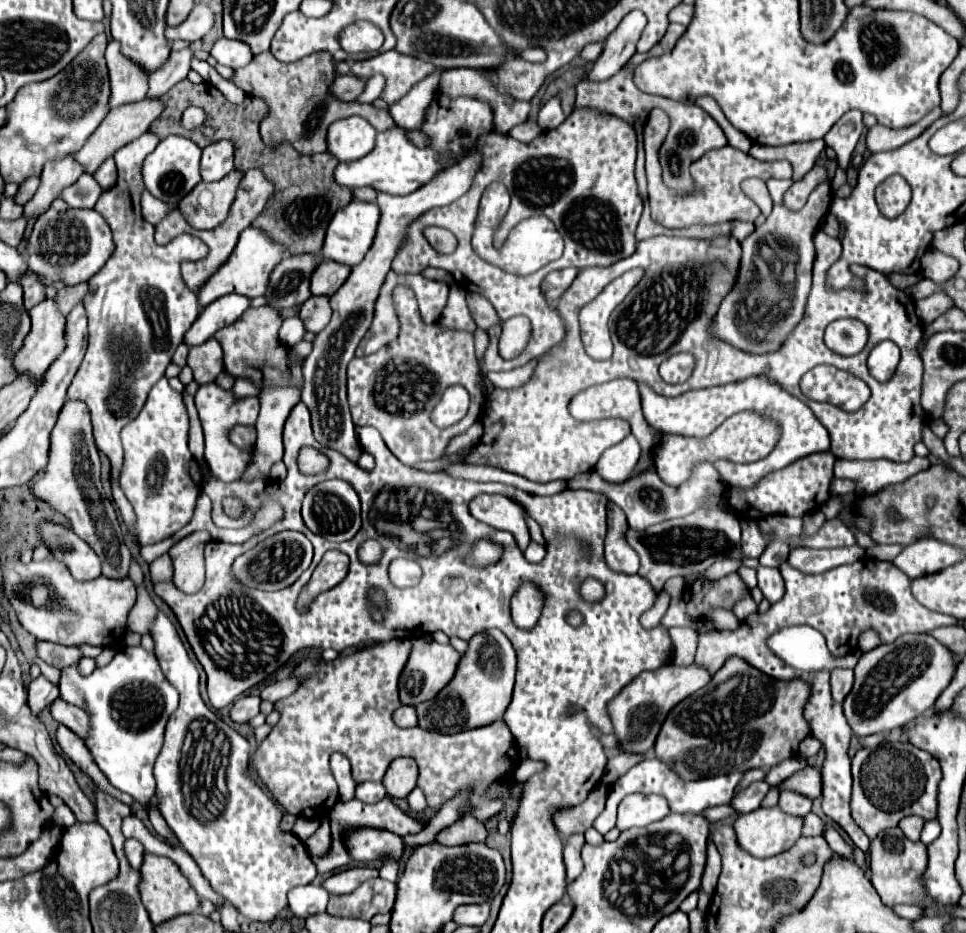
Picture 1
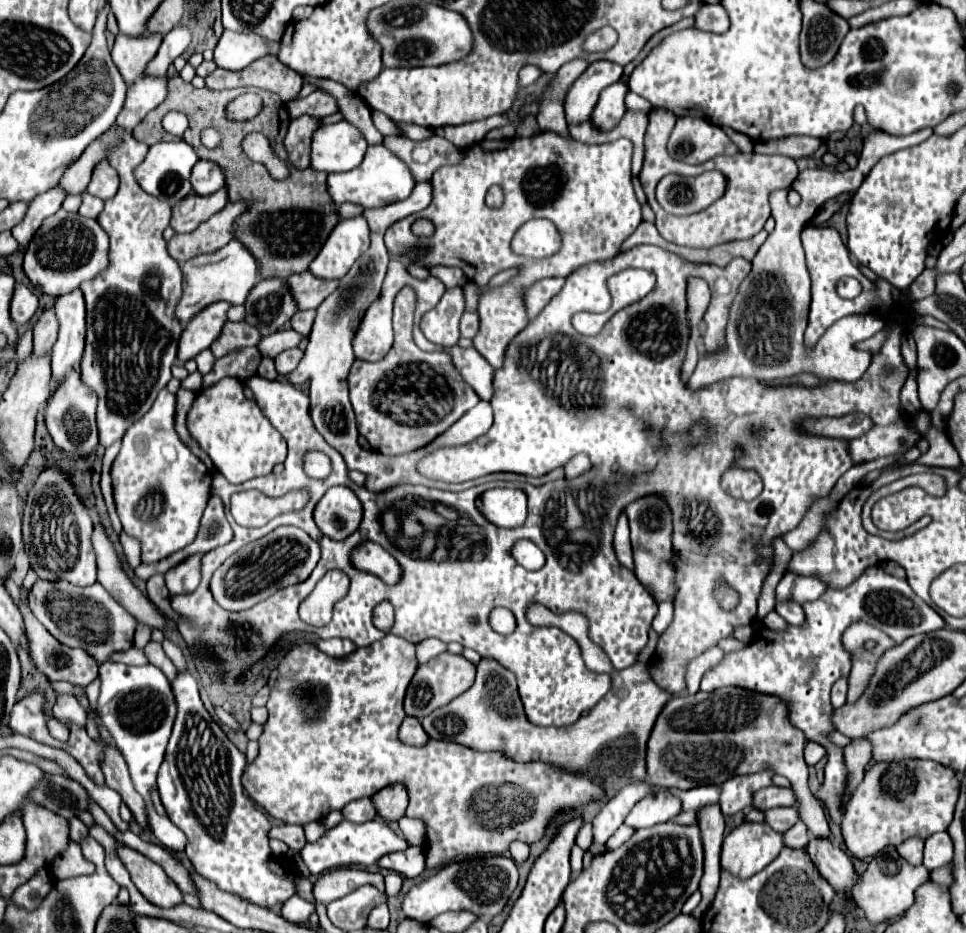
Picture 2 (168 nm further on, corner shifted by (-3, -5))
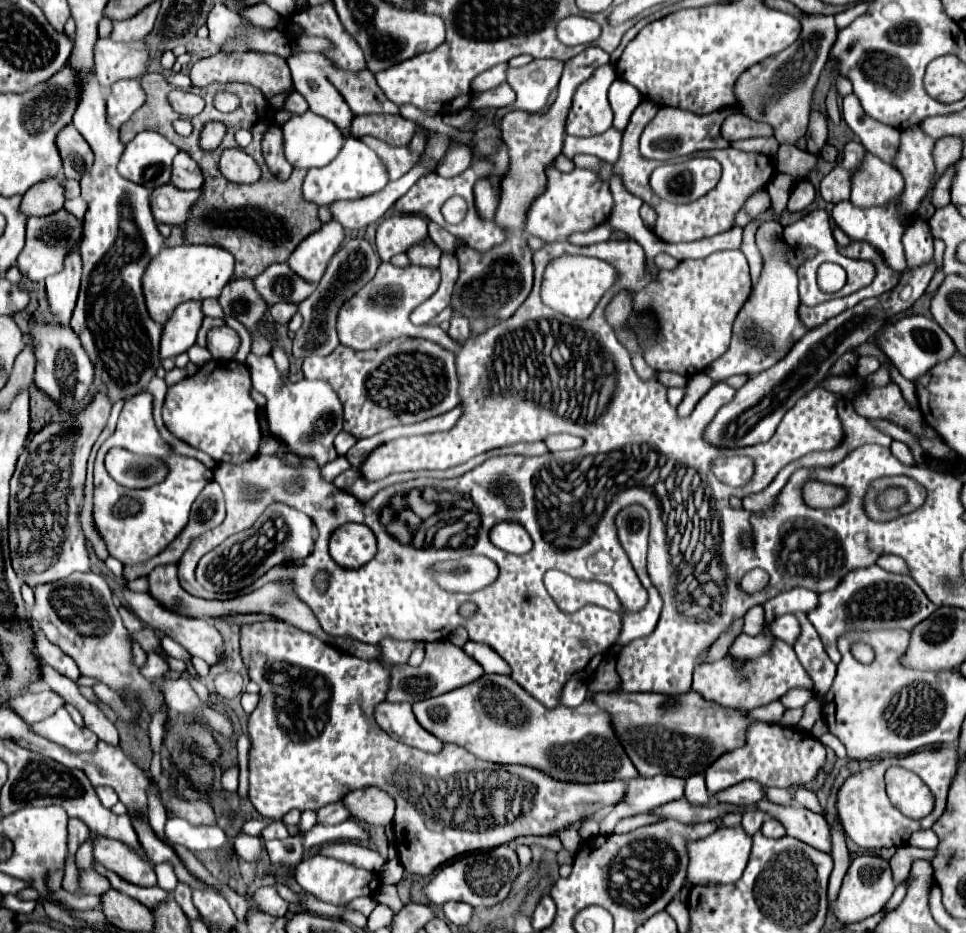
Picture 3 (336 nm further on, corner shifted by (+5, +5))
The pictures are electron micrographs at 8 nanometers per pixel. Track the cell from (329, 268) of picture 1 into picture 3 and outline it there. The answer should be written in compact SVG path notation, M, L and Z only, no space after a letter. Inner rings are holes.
M276 263L268 267L262 275L254 279L254 285L268 305L282 303L282 301L300 303L316 289L314 283L308 283L292 269L288 269L288 263Z

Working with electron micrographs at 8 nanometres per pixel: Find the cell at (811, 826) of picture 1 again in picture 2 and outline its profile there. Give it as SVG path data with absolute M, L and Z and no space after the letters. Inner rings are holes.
M798 821L796 825L792 825L786 833L784 833L784 845L790 849L800 849L804 845L808 845L810 841L810 833L808 827L802 825L802 821Z

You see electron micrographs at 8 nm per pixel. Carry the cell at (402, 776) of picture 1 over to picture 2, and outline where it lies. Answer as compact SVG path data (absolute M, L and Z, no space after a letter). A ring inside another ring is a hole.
M390 785L380 789L372 795L372 805L376 809L376 815L384 821L398 821L408 807L408 795L404 785Z

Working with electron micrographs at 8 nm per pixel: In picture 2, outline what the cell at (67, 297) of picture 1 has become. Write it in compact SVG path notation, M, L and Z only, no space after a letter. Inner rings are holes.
M46 309L38 323L34 325L34 349L32 353L36 357L42 357L42 355L48 355L52 351L52 345L56 341L56 335L58 335L58 325L56 325L56 317L52 313L52 309Z

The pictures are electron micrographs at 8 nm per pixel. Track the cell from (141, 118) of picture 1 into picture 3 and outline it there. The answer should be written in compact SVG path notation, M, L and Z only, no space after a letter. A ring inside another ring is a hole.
M56 175L56 179L44 179L44 183L36 183L24 193L20 209L26 215L50 215L64 205L64 175Z

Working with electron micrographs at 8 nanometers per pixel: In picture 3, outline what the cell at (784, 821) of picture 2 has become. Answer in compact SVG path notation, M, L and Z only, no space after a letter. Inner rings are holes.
M748 807L746 811L744 811L744 817L742 817L742 827L744 827L744 831L748 833L748 835L754 835L760 827L762 827L762 823L764 823L764 811L760 811L758 807Z

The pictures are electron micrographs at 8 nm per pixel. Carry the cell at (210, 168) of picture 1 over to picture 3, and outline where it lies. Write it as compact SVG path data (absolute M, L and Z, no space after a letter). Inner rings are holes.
M180 151L180 155L174 157L172 185L178 189L200 189L204 185L204 175L198 163L188 153Z

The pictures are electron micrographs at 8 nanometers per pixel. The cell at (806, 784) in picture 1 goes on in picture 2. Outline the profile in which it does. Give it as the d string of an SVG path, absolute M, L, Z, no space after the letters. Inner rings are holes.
M776 785L764 787L758 793L754 793L754 797L752 797L752 807L760 809L760 811L766 811L772 807L792 807L794 803L796 803L794 791L776 787Z

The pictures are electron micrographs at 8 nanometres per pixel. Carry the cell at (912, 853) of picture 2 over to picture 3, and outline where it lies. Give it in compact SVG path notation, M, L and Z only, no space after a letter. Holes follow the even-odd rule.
M912 845L898 847L896 853L890 859L890 867L892 867L892 873L894 873L896 883L902 883L904 881L904 877L910 873L910 867L912 867L912 863L916 859L930 861L932 857L934 857L934 851L930 851L930 849L918 849L918 847L912 847Z

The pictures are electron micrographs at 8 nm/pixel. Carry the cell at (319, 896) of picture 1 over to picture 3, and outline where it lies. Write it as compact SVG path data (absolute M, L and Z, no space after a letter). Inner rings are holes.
M260 887L254 895L252 895L260 907L260 911L270 913L274 917L284 917L288 913L288 901L280 897L280 893L276 891L276 887Z

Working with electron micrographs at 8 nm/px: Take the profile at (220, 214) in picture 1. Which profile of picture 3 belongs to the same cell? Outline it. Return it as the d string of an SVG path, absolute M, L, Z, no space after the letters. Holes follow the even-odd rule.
M162 185L152 191L152 213L158 219L158 223L168 225L184 225L190 213L192 203L200 197L200 191L182 191L178 187Z

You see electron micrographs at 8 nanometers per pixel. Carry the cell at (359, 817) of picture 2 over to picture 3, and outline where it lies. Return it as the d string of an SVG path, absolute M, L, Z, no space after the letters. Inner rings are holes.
M344 801L328 803L326 807L318 809L318 823L336 825L336 823L342 823L344 819L350 819L350 811L348 811L348 807L344 805Z

